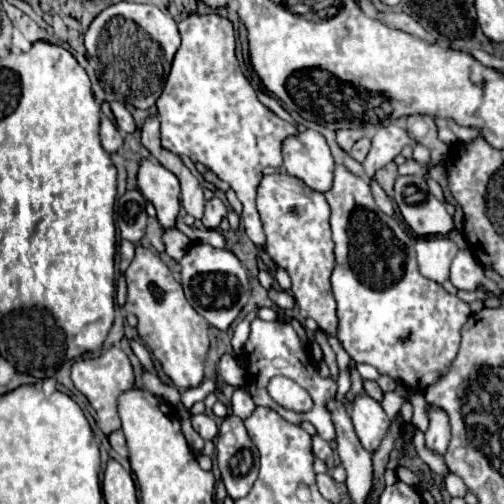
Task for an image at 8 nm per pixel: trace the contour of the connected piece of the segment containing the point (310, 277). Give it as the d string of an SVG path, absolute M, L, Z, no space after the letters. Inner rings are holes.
M275 172L271 176L263 176L259 184L257 210L267 236L265 250L271 260L291 276L291 290L297 306L301 308L301 316L313 318L323 332L335 334L337 304L329 282L333 270L333 240L329 228L329 204L325 196L295 176ZM299 212L303 212L305 218L297 218Z

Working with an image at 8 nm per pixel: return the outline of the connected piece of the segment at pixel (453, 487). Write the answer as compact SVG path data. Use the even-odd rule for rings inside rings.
M449 472L449 474L445 476L445 488L447 488L447 492L449 492L451 496L461 496L461 498L463 498L465 492L467 492L463 480L461 480L457 474L453 474L453 472Z

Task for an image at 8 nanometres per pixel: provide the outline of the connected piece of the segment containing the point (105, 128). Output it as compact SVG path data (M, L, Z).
M103 116L101 120L101 146L109 152L115 154L123 146L123 134L117 130L117 126Z

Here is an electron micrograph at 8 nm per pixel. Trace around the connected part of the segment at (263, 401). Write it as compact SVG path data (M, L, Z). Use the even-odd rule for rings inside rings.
M255 318L255 320L251 322L251 334L249 334L249 340L245 342L245 350L249 350L249 352L247 352L247 362L249 362L249 366L247 366L247 384L245 384L245 388L247 388L249 394L253 396L253 402L255 402L257 406L267 406L267 408L275 410L275 412L277 412L281 418L285 418L289 424L299 426L301 422L311 422L311 424L317 428L317 434L319 434L323 440L327 440L327 442L335 440L335 428L333 428L331 416L329 416L329 412L327 412L327 408L325 408L325 402L335 396L337 384L335 384L331 378L321 378L321 376L317 374L317 370L315 370L315 366L311 364L311 360L309 360L309 356L307 356L305 348L303 348L303 344L301 344L297 332L293 330L293 326L287 324L287 322L279 322L279 320L275 320L275 322L265 322L265 320L261 320L261 318ZM273 376L287 376L287 378L291 378L293 382L297 382L301 388L305 388L305 390L311 394L311 398L313 398L313 410L309 410L309 412L305 412L305 414L297 414L297 412L289 412L289 410L281 408L279 404L275 404L275 402L271 400L271 396L267 394L267 382L269 382Z

